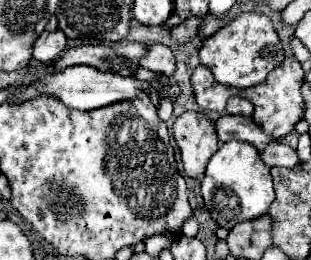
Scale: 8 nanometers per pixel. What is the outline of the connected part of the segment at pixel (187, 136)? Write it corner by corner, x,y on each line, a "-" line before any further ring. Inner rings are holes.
186,111
174,121
172,133
180,147
186,175
202,179
210,157
218,151
214,123
204,113

